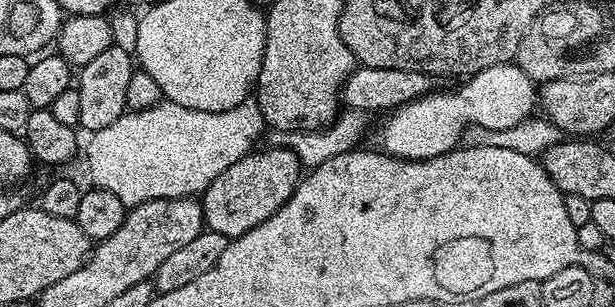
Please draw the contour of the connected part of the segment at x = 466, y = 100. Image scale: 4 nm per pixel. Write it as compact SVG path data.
M512 63L509 65L498 65L489 67L485 71L475 73L472 77L462 82L460 89L452 93L438 93L432 91L419 98L417 101L410 101L400 109L390 110L382 118L379 130L375 133L374 144L382 152L388 153L390 157L400 157L406 161L420 161L421 159L433 159L437 155L445 155L453 148L456 148L463 140L463 134L472 125L480 125L485 128L501 129L516 127L517 123L530 118L537 109L537 85L536 82L525 75L519 66Z

